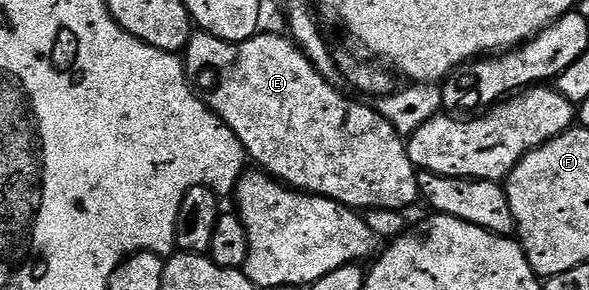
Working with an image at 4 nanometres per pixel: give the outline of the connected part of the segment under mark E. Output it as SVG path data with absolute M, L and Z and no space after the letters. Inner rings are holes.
M203 32L193 33L188 42L188 49L183 51L182 61L184 69L188 72L188 81L191 82L193 90L199 94L200 99L214 111L221 120L228 125L242 140L244 149L248 151L249 159L259 169L266 174L271 174L277 182L284 183L285 186L294 190L303 190L306 194L317 194L323 198L329 198L335 202L341 202L343 206L350 206L357 212L367 212L370 210L399 210L407 211L407 206L412 206L420 198L420 185L416 179L418 173L415 166L412 165L405 139L386 120L382 115L377 114L371 105L363 106L360 102L355 102L352 98L347 98L344 94L339 94L333 83L327 82L314 68L314 64L304 54L303 50L292 41L291 37L280 34L264 34L257 32L254 37L247 38L244 42L227 42L213 34Z

